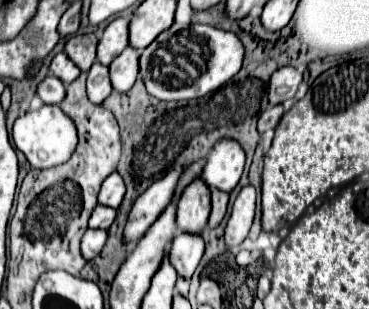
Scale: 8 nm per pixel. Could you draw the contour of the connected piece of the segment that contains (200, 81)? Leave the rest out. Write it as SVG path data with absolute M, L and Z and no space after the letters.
M172 24L140 54L140 76L146 92L158 100L194 100L218 90L242 66L244 46L236 34L206 24Z

